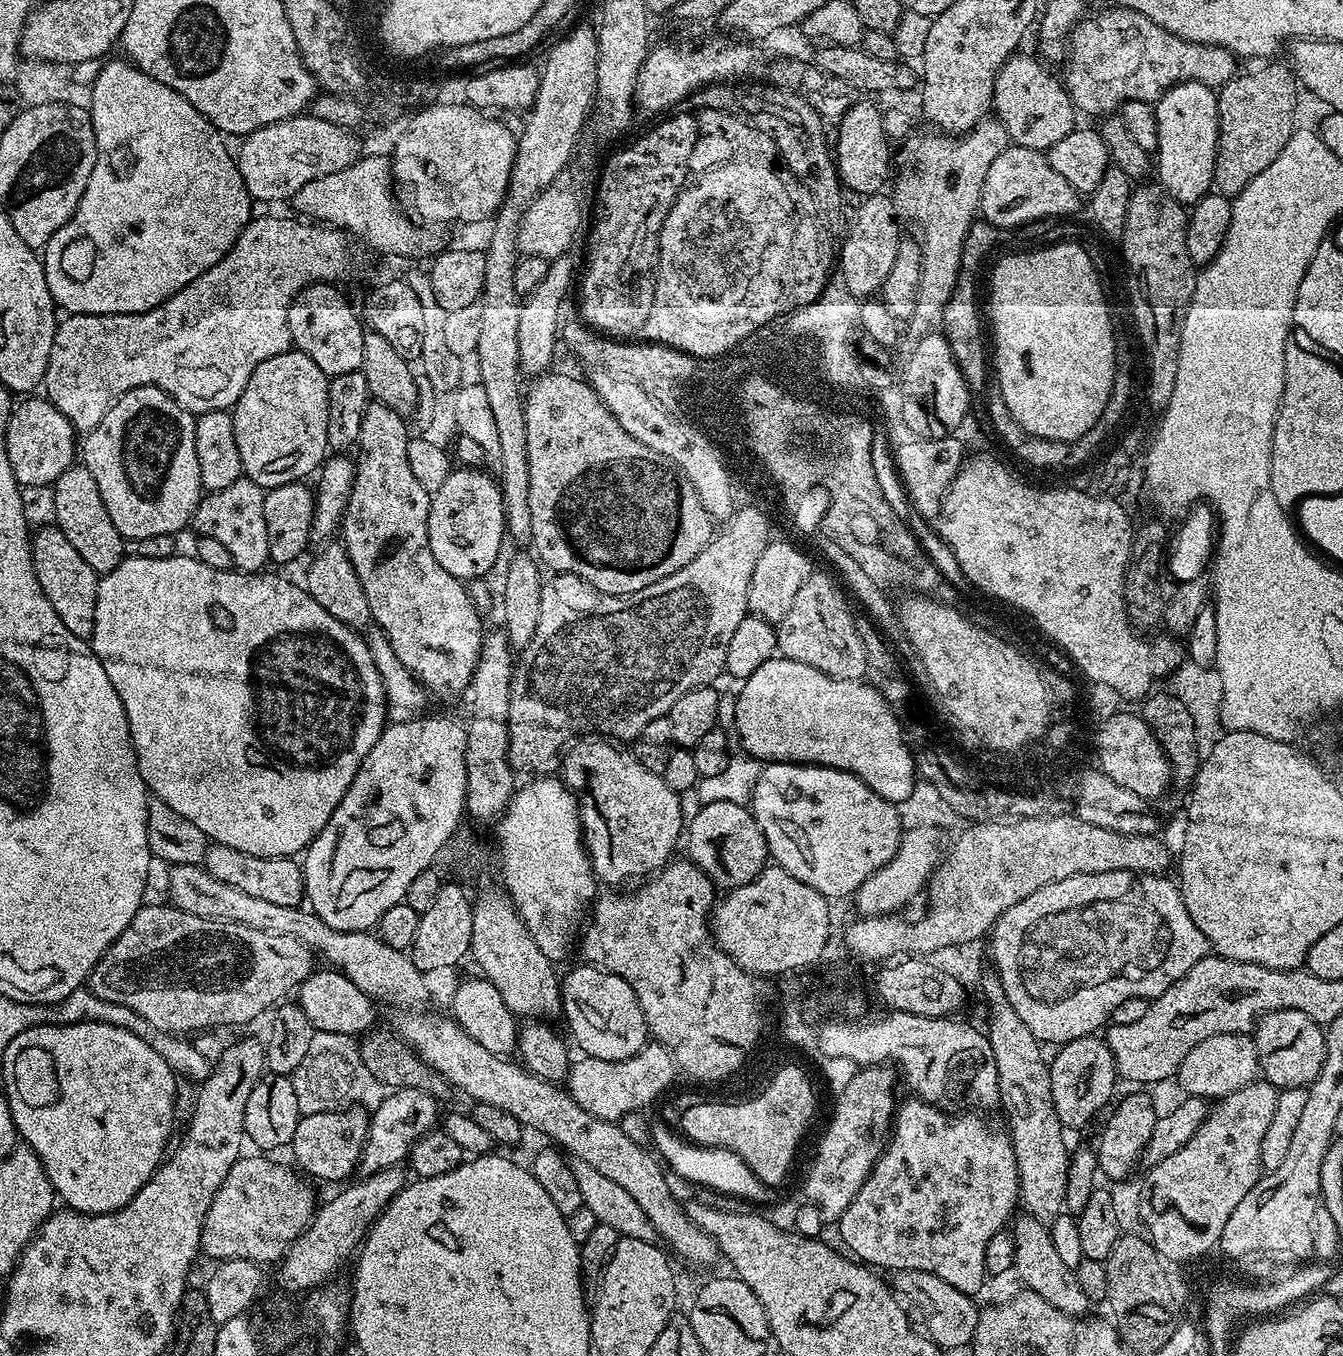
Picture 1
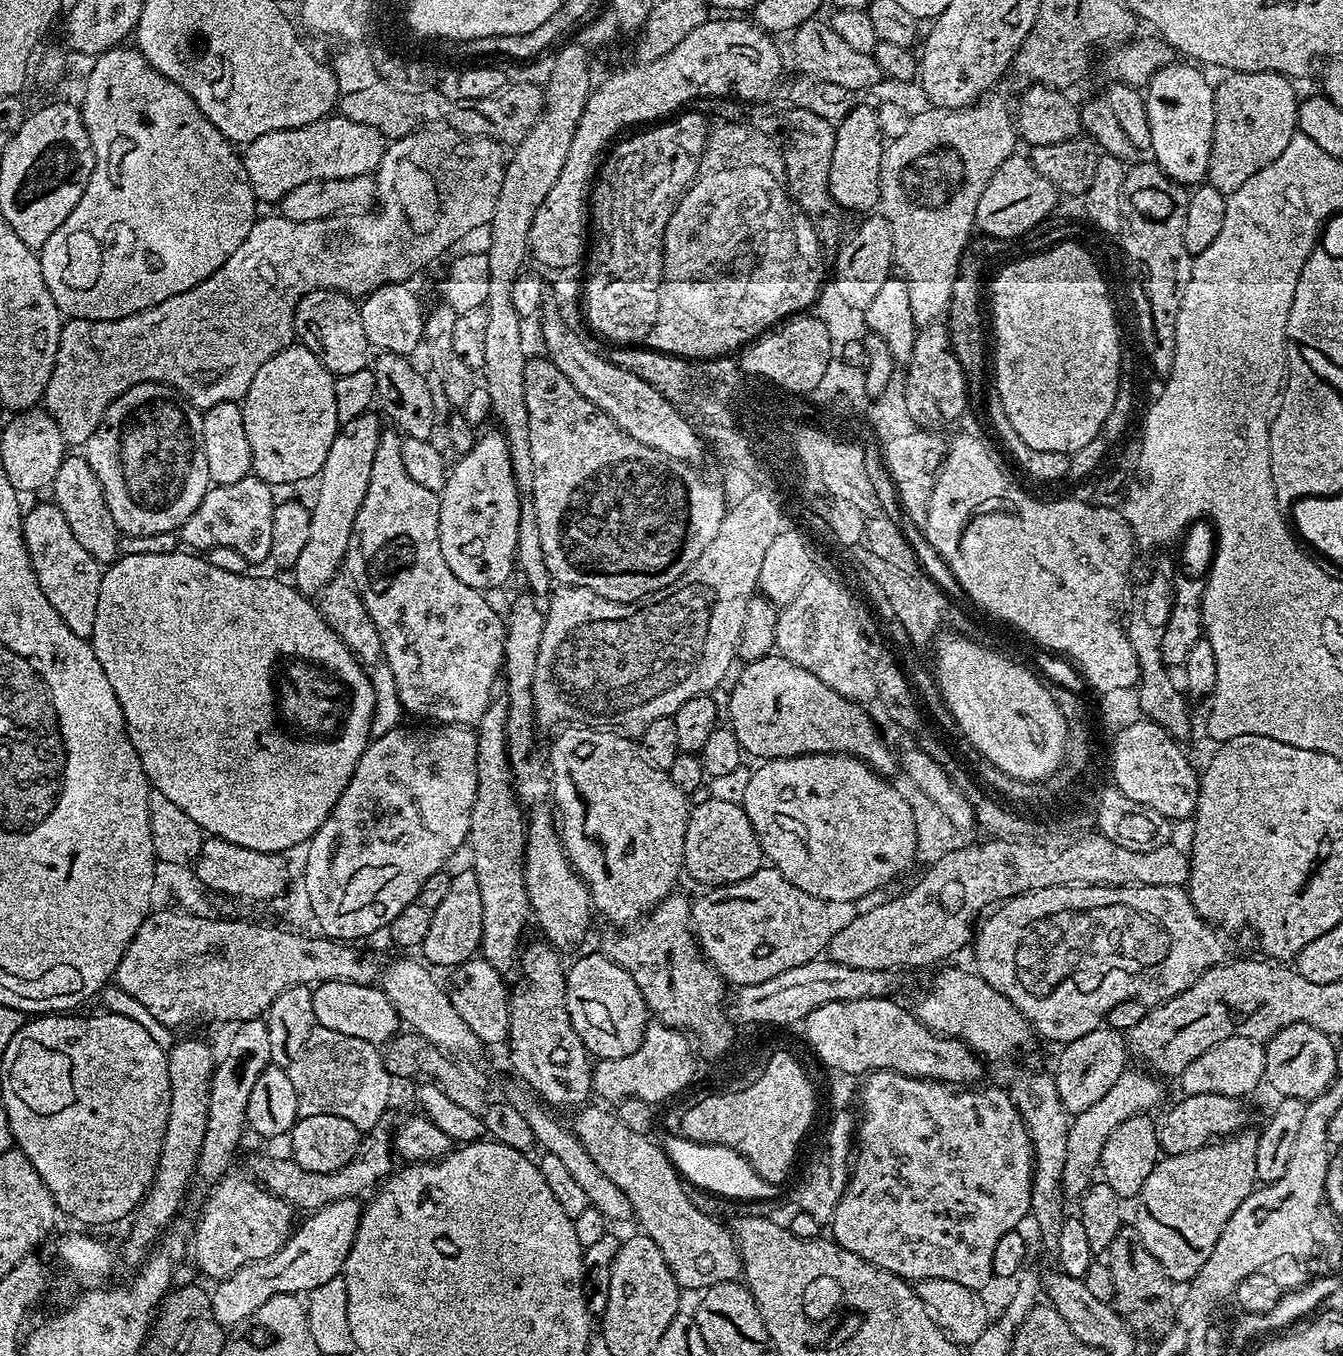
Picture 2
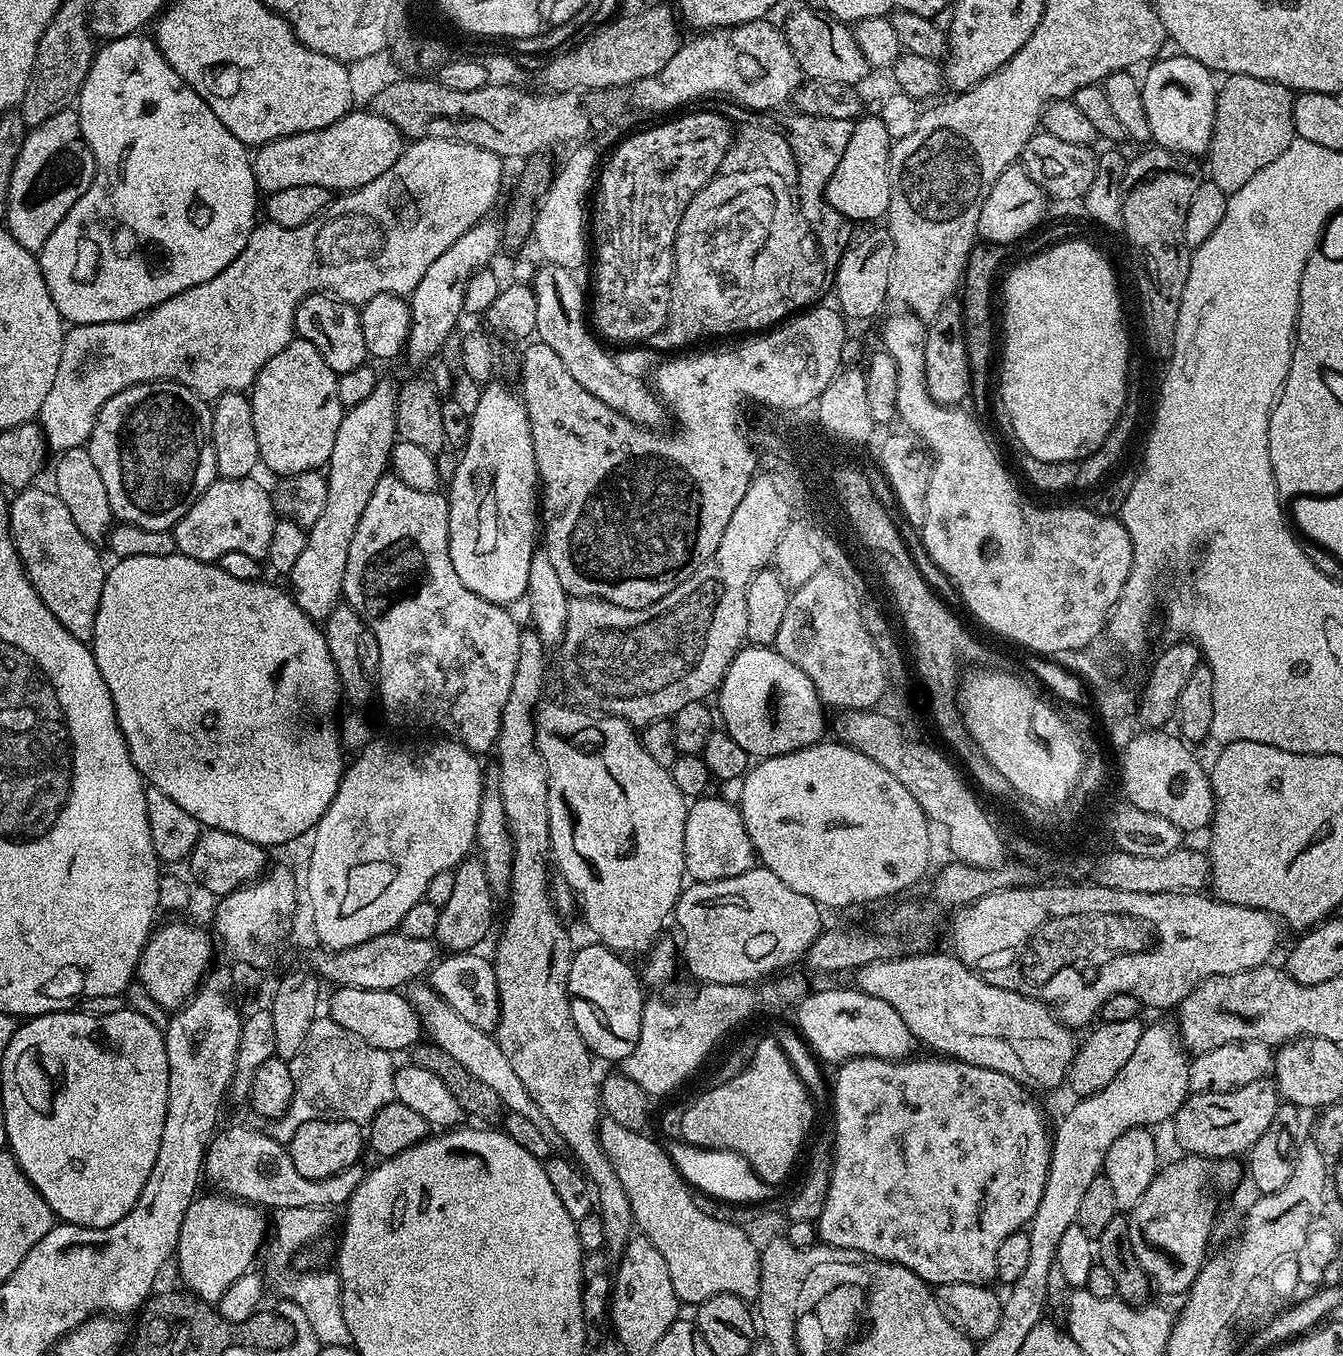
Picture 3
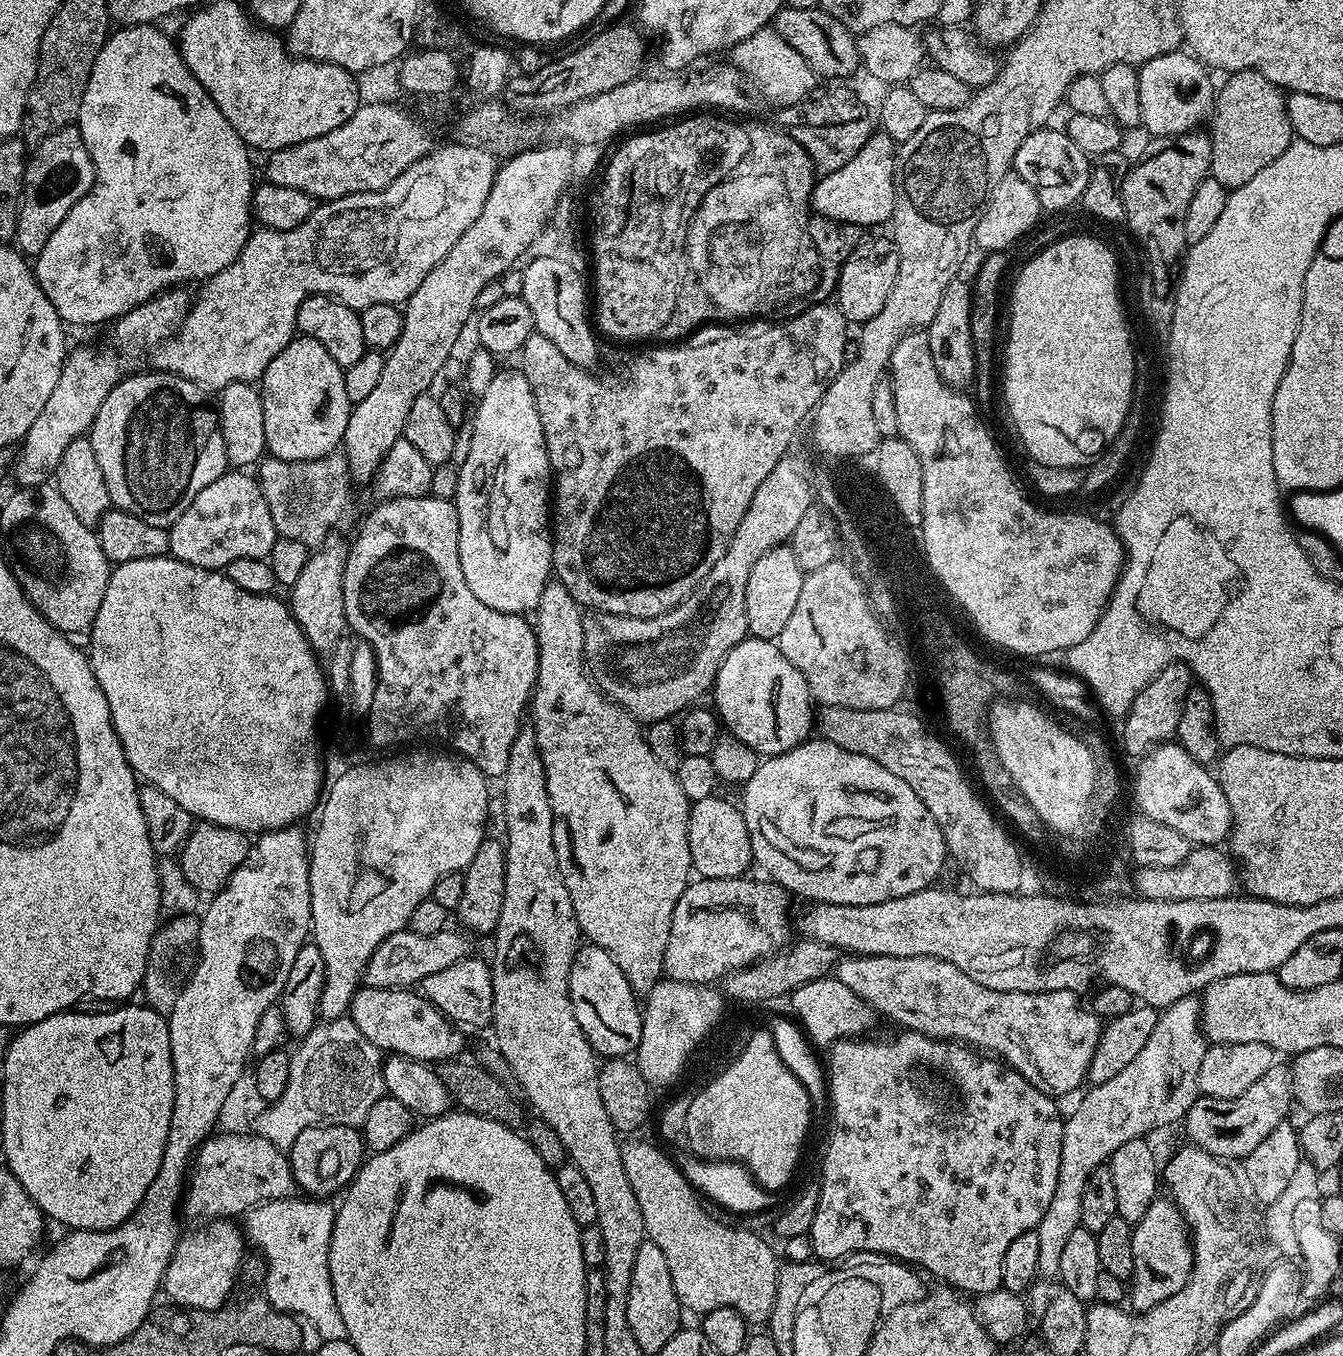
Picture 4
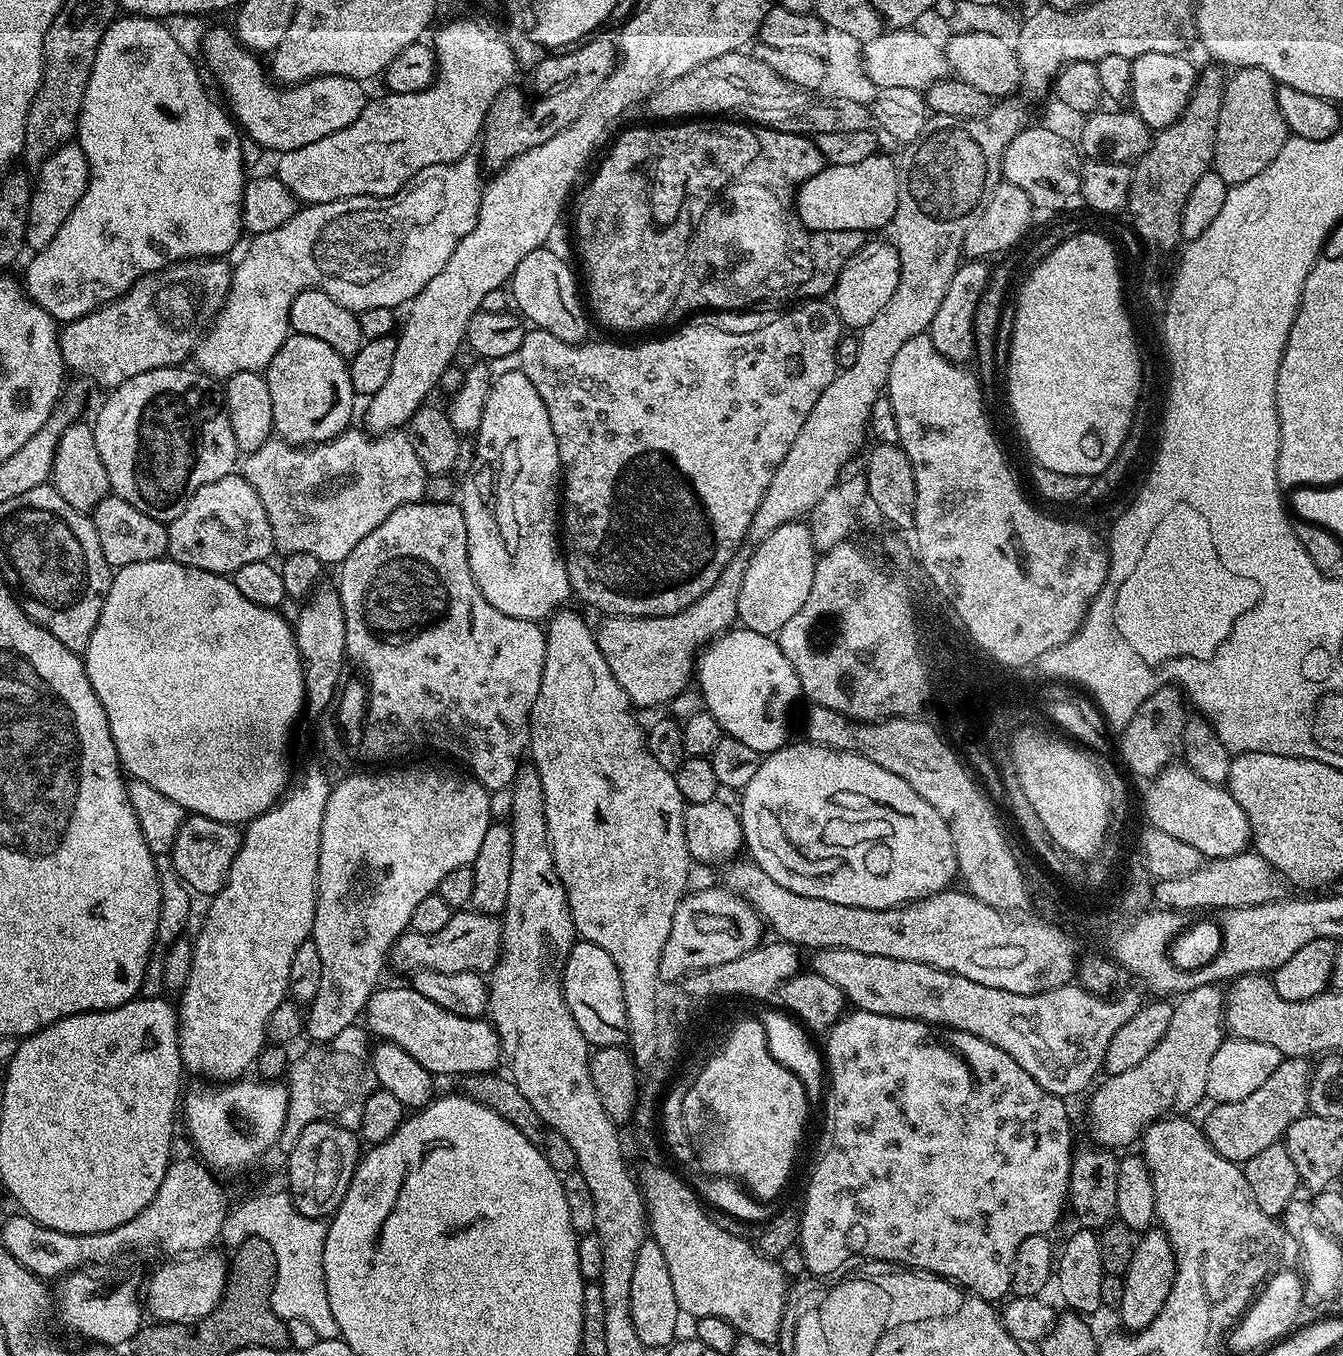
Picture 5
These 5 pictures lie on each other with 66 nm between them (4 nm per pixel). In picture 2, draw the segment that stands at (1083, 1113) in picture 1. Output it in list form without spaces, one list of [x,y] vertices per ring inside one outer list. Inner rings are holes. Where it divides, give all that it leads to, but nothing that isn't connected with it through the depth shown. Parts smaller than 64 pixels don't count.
[[[1101,1026],[1090,1030],[1090,1034],[1082,1034],[1082,1038],[1074,1038],[1074,1042],[1063,1045],[1059,1049],[1060,1057],[1056,1060],[1054,1075],[1058,1086],[1058,1098],[1064,1111],[1075,1114],[1088,1110],[1118,1082],[1118,1078],[1130,1064],[1130,1053],[1123,1032],[1115,1032],[1113,1028]]]

